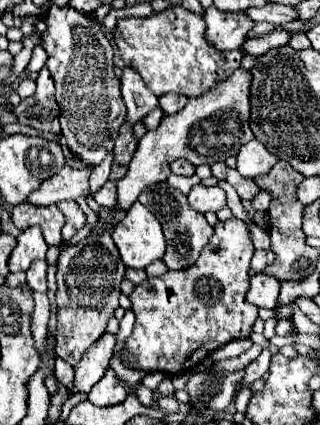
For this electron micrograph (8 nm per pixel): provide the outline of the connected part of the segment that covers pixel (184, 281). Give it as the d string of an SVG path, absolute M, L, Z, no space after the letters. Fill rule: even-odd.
M233 218L229 222L219 222L211 242L203 248L195 266L181 272L165 272L159 278L147 278L143 284L135 286L131 298L135 312L135 326L127 338L127 348L123 358L133 368L143 368L147 372L169 372L181 374L203 362L215 348L235 340L247 338L257 320L257 308L247 302L245 292L249 288L249 262L253 258L253 244L245 222Z

